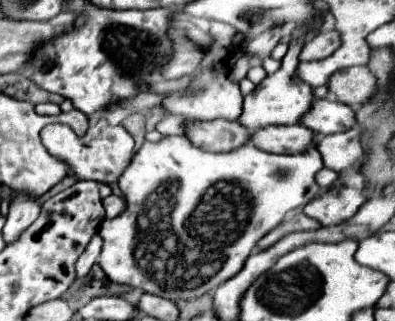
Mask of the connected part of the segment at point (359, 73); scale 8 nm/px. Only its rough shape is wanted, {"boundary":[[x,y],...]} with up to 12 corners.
{"boundary":[[350,67],[330,77],[338,101],[358,109],[376,91],[368,67]]}

